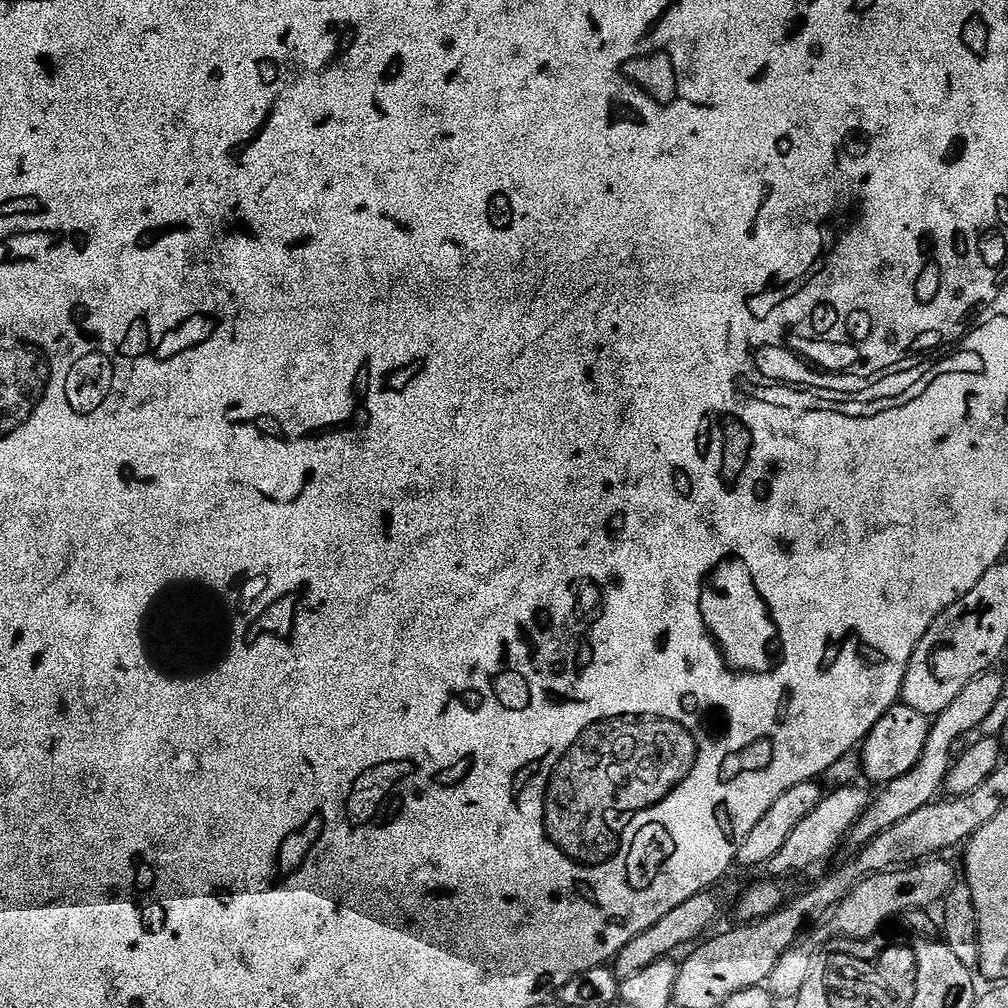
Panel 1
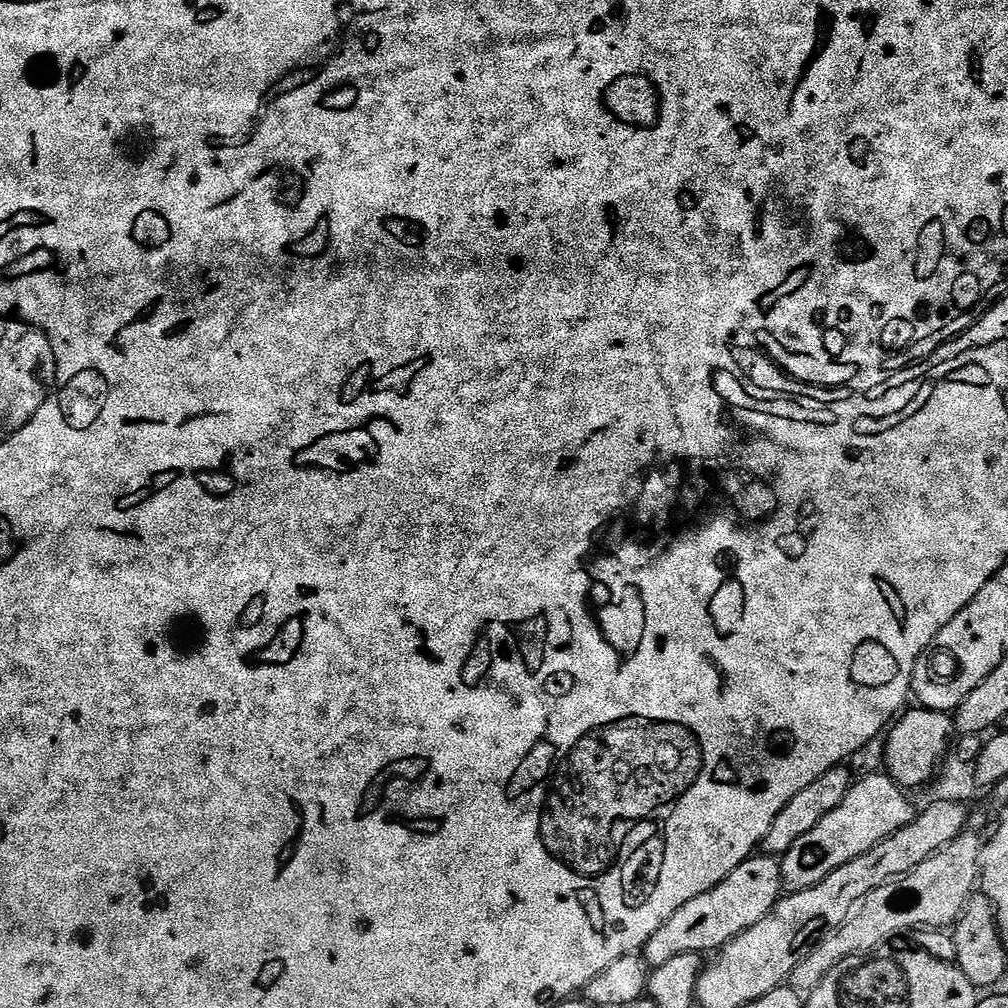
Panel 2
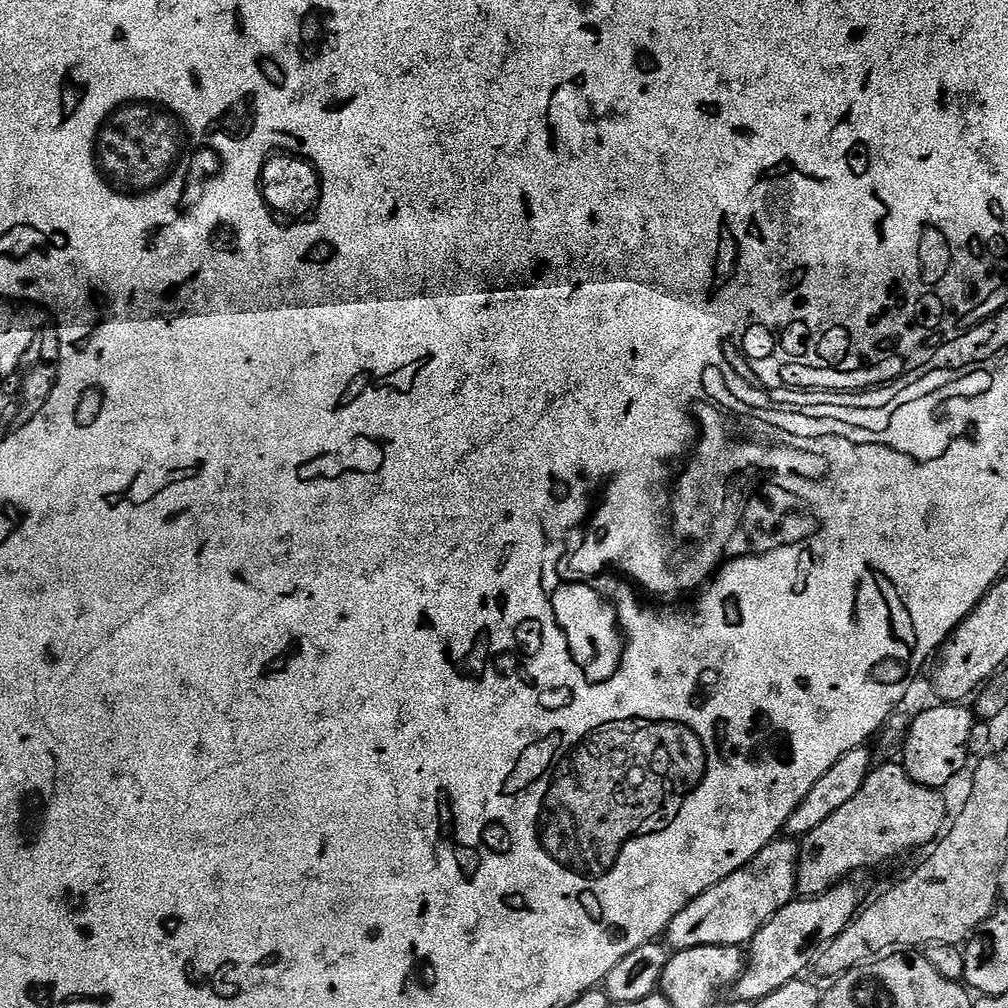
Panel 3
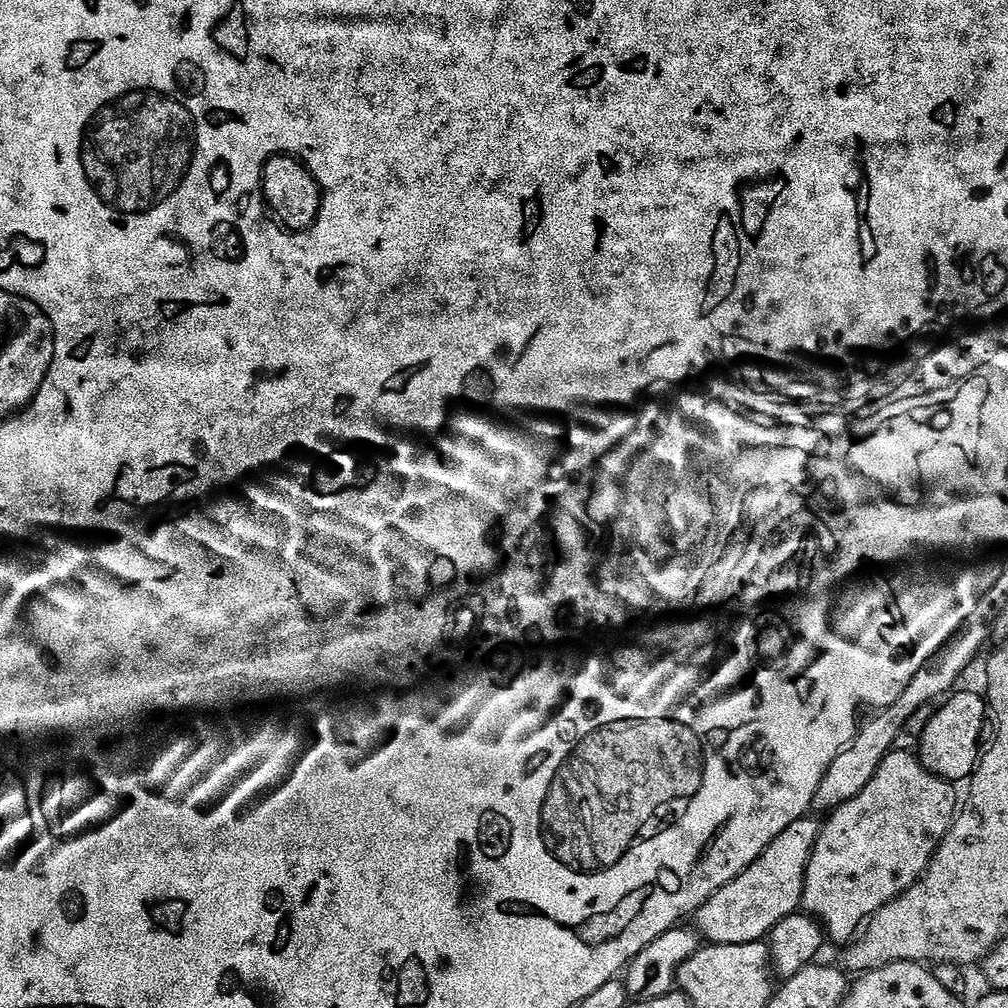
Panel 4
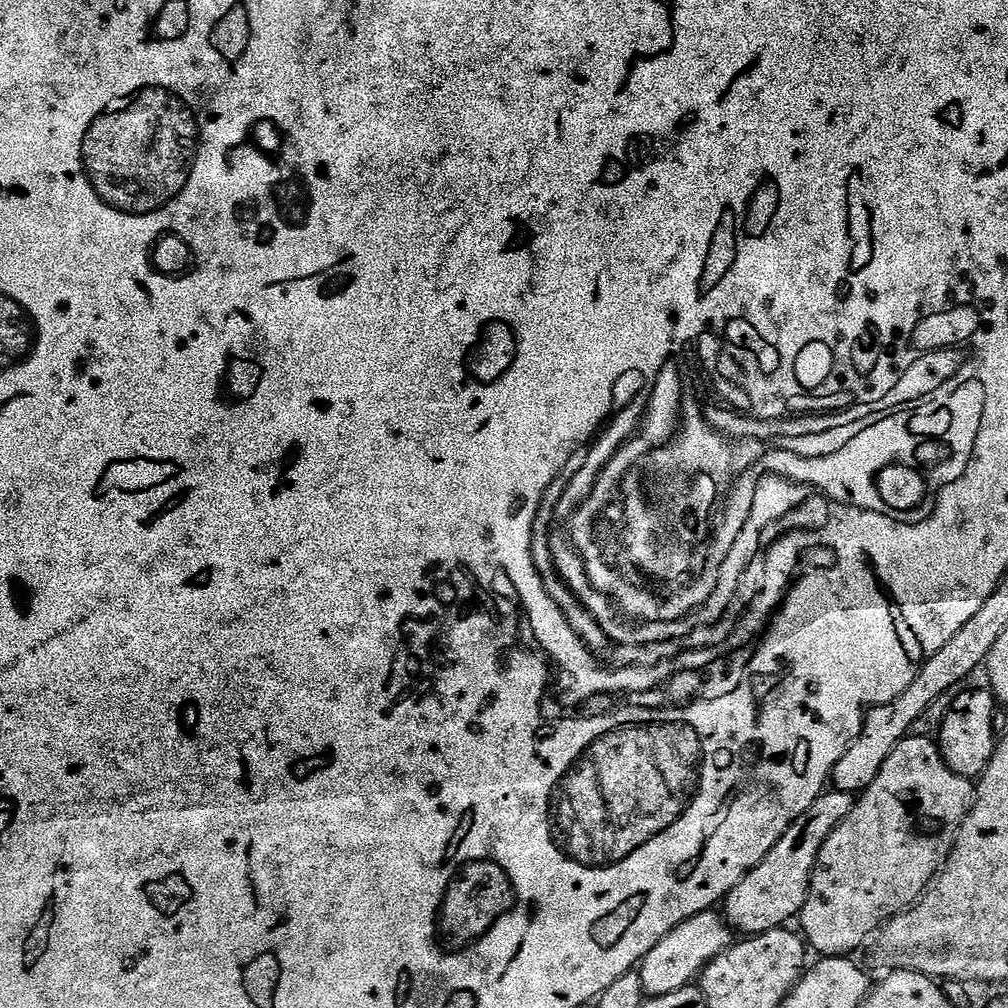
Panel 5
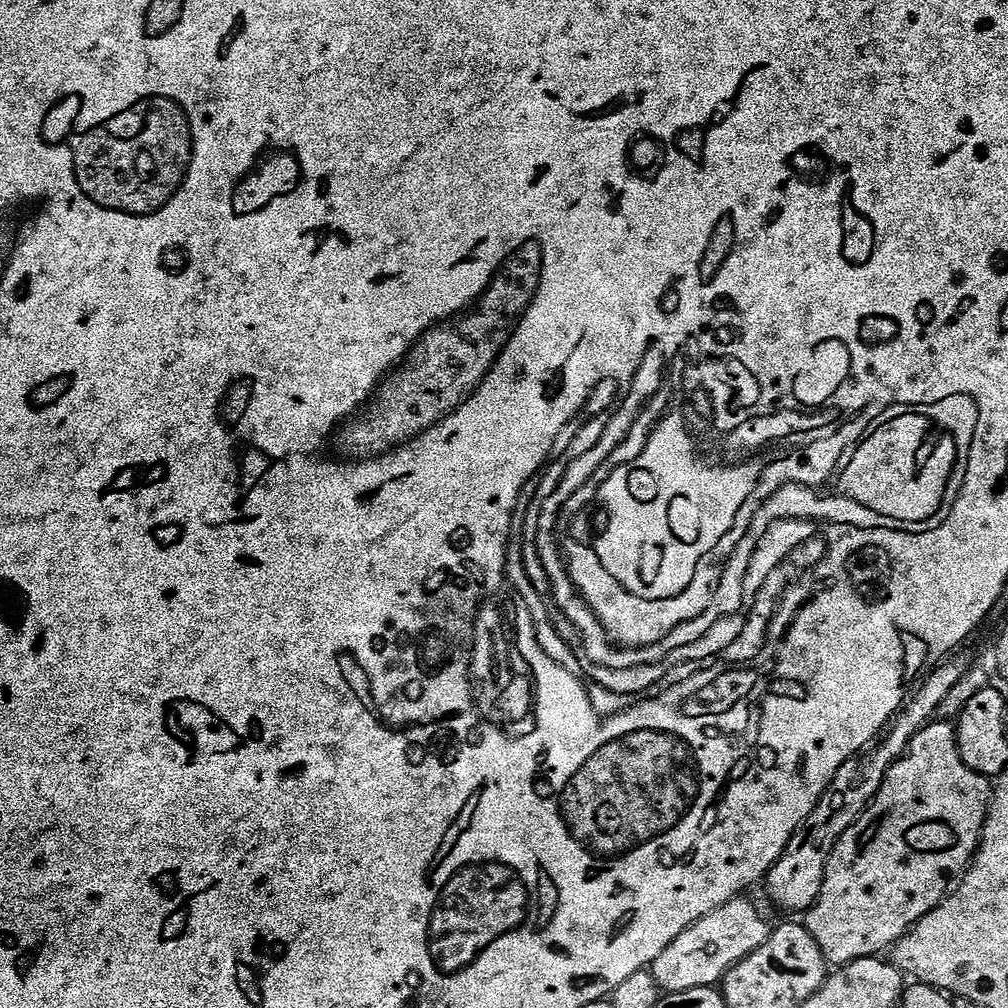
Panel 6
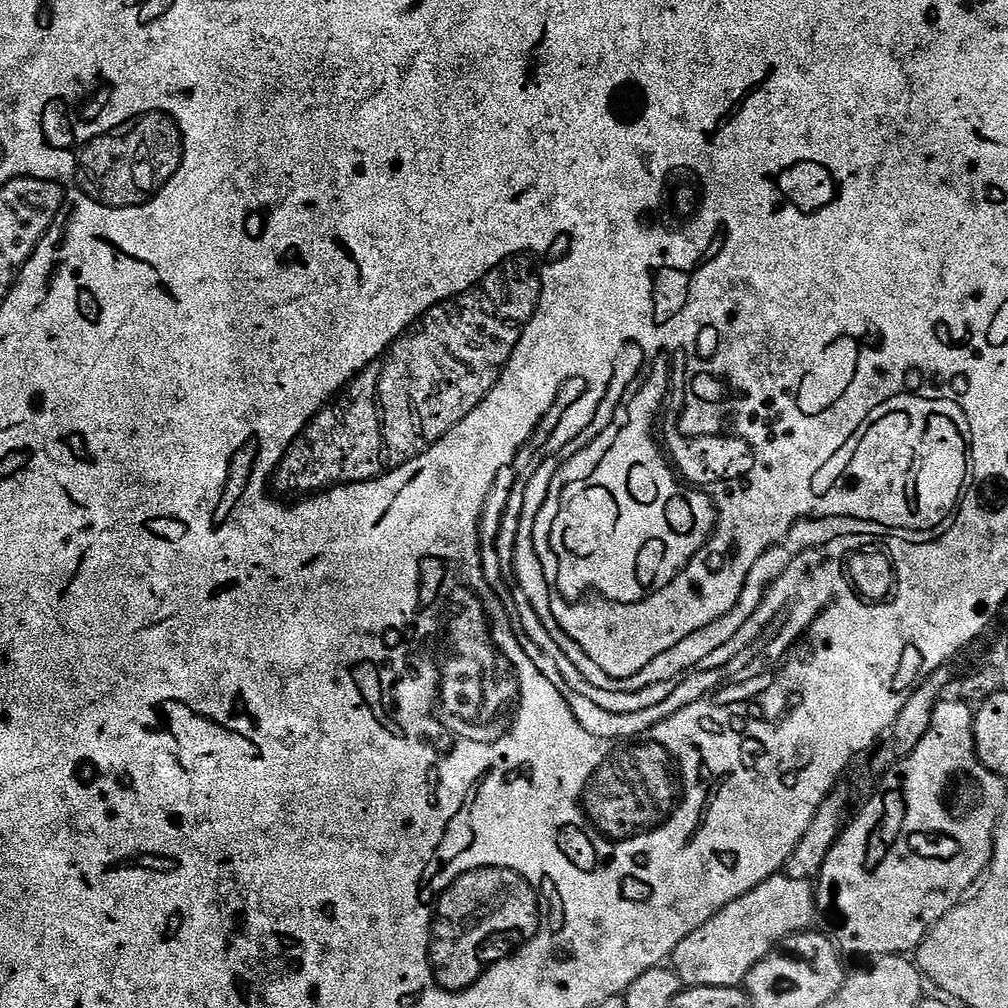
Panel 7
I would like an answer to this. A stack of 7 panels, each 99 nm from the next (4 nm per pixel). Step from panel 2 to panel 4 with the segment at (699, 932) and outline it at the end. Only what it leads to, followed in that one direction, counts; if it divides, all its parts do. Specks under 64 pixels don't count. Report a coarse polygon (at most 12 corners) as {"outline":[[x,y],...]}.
{"outline":[[821,821],[786,826],[694,913],[709,944],[797,915]]}

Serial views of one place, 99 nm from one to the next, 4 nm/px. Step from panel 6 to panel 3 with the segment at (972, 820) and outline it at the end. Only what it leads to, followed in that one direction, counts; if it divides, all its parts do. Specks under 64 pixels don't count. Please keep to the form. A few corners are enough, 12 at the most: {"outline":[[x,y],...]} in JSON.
{"outline":[[903,763],[799,841],[797,893],[821,896],[863,868],[927,849],[941,793]]}

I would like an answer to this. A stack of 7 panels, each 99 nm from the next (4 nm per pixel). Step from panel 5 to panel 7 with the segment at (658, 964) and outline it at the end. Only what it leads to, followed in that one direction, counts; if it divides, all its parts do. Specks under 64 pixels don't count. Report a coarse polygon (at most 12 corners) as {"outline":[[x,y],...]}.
{"outline":[[777,874],[686,934],[684,988],[738,988],[813,927],[811,883]]}

